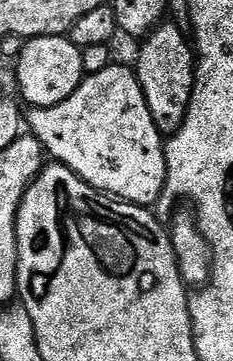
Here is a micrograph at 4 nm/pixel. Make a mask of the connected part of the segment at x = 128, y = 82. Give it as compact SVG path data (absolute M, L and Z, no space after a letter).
M109 64L97 74L89 74L80 87L62 104L50 108L33 109L30 114L30 134L40 141L45 155L59 165L70 168L86 184L100 193L121 202L133 202L136 206L155 207L166 180L166 160L164 159L165 139L150 116L146 96L138 84L135 73L124 66Z

